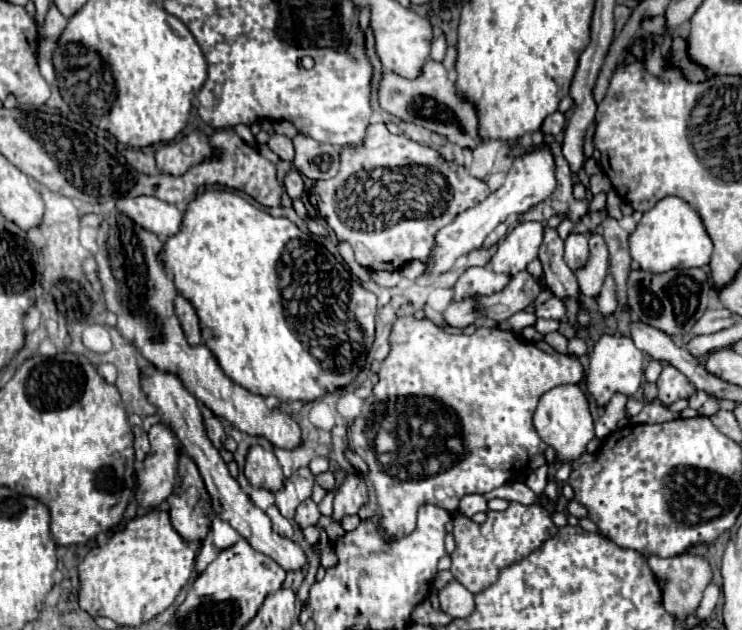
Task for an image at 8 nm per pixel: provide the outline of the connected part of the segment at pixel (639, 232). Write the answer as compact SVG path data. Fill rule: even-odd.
M676 196L662 198L652 210L644 212L628 242L632 260L640 266L640 270L652 274L700 268L710 262L712 254L712 240L708 238L700 216L682 198Z

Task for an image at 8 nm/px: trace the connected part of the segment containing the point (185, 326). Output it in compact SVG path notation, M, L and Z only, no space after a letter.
M178 296L174 304L176 304L176 316L178 316L180 324L182 324L182 330L184 330L184 336L188 340L188 344L190 346L200 346L202 344L200 324L198 324L198 316L196 316L192 304L182 296Z

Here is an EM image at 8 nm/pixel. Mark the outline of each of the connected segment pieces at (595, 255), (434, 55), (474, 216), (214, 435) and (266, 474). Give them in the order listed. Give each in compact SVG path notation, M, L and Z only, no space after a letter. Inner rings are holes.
M590 234L590 258L580 272L576 272L580 292L584 296L598 296L608 270L608 246L600 234Z
M440 36L440 38L436 38L436 40L432 42L430 58L436 60L436 62L442 62L442 60L444 60L444 54L446 54L446 40L444 40L444 36Z
M534 150L522 158L516 158L512 168L506 174L506 182L502 188L498 188L496 192L492 192L486 200L482 200L480 204L476 204L474 208L468 208L464 212L460 212L454 222L450 222L448 226L444 226L438 234L436 234L436 246L432 248L430 258L424 262L426 264L426 274L430 276L438 276L442 272L448 272L456 258L460 258L462 254L470 254L472 250L480 248L486 240L486 236L500 224L506 220L506 216L510 214L522 214L528 208L536 206L538 202L542 202L544 198L548 198L552 194L556 186L556 178L554 178L554 158L548 150Z
M202 406L202 416L204 416L204 426L206 426L206 434L208 434L210 442L214 444L216 450L222 450L224 448L224 440L226 440L226 434L224 434L224 428L222 428L222 420L218 416L214 416L204 406Z
M260 444L250 446L244 466L244 476L252 486L262 486L268 490L280 490L284 476L282 468L278 464L278 458L270 448L264 448Z

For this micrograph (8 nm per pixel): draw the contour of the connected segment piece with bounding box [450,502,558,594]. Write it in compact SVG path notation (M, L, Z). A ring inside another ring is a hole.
M510 502L510 506L504 512L490 510L488 520L484 524L474 524L470 518L464 516L454 516L452 524L456 550L452 554L450 572L472 594L482 592L484 588L494 584L500 570L524 560L530 552L534 552L540 544L544 544L558 532L552 518L540 504L524 506L520 502Z

